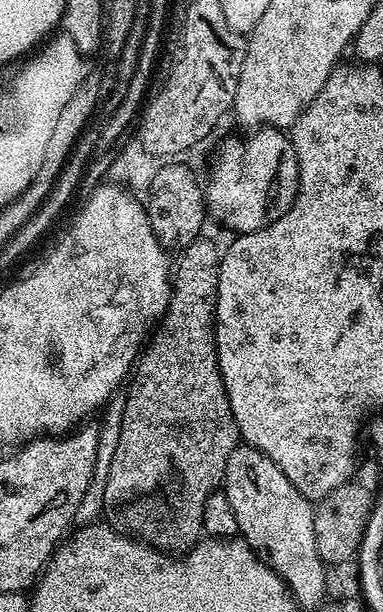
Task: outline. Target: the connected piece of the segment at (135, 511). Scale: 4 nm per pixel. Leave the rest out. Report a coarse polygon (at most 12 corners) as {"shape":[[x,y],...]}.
{"shape":[[221,246],[179,250],[123,400],[103,516],[169,555],[241,444]]}

